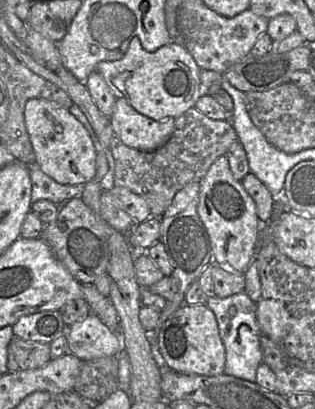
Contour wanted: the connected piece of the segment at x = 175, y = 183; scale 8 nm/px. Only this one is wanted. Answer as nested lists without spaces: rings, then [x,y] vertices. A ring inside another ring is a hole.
[[[192,107],[177,117],[170,139],[154,151],[140,151],[126,146],[113,136],[109,149],[115,162],[115,186],[126,187],[143,197],[150,208],[151,216],[161,218],[174,196],[188,183],[200,181],[210,166],[220,156],[226,155],[230,146],[238,141],[230,120],[214,120]]]

